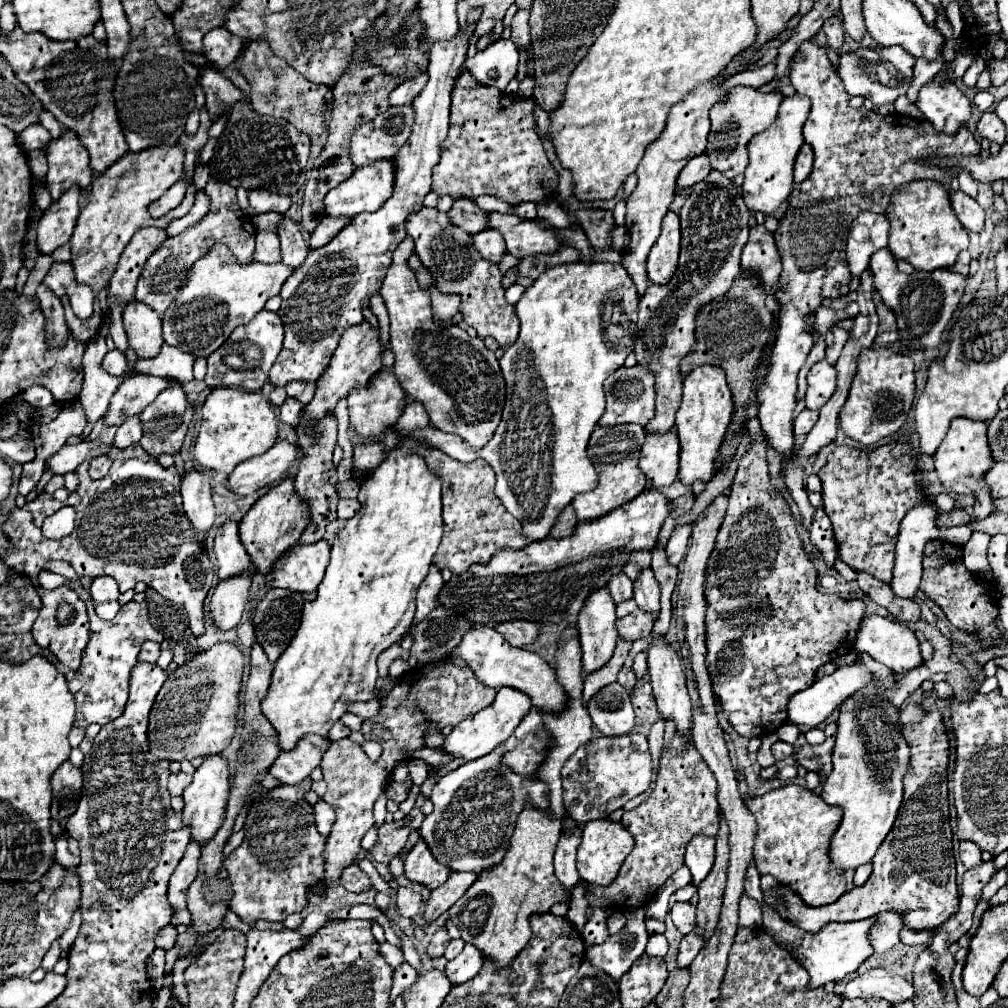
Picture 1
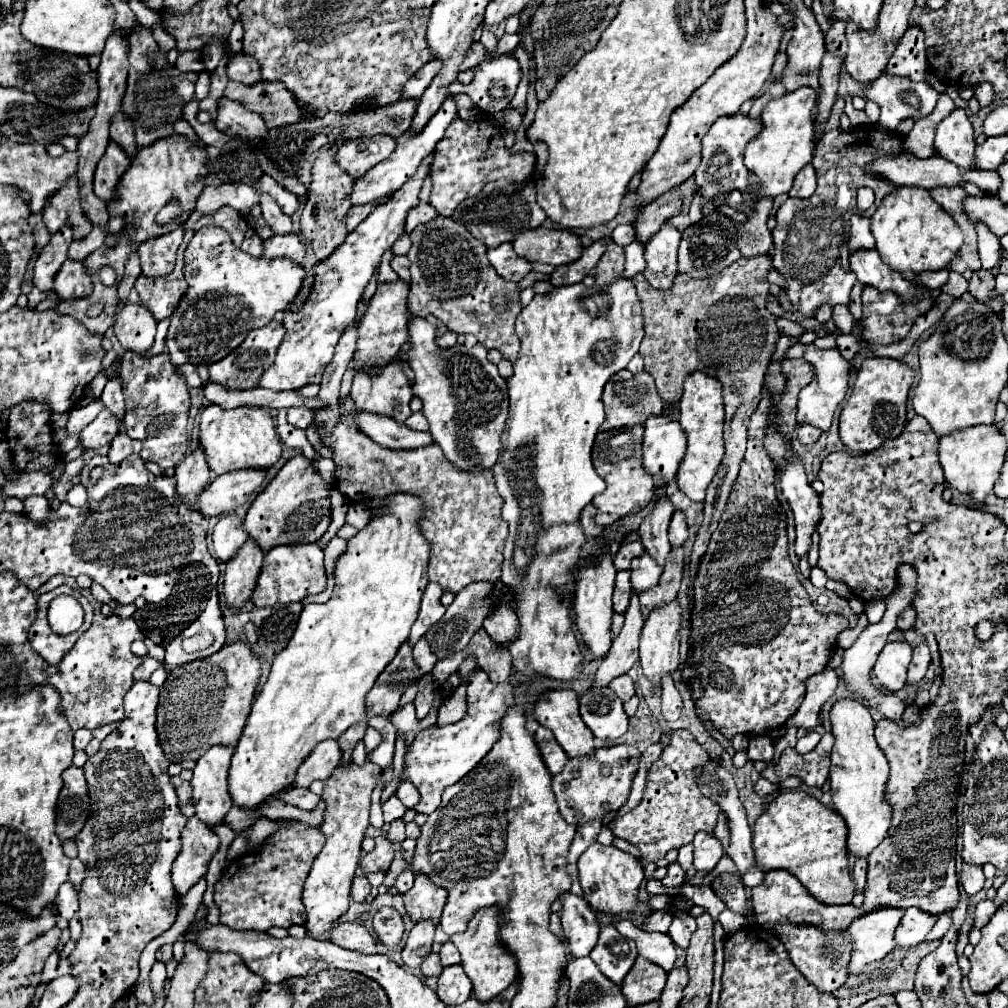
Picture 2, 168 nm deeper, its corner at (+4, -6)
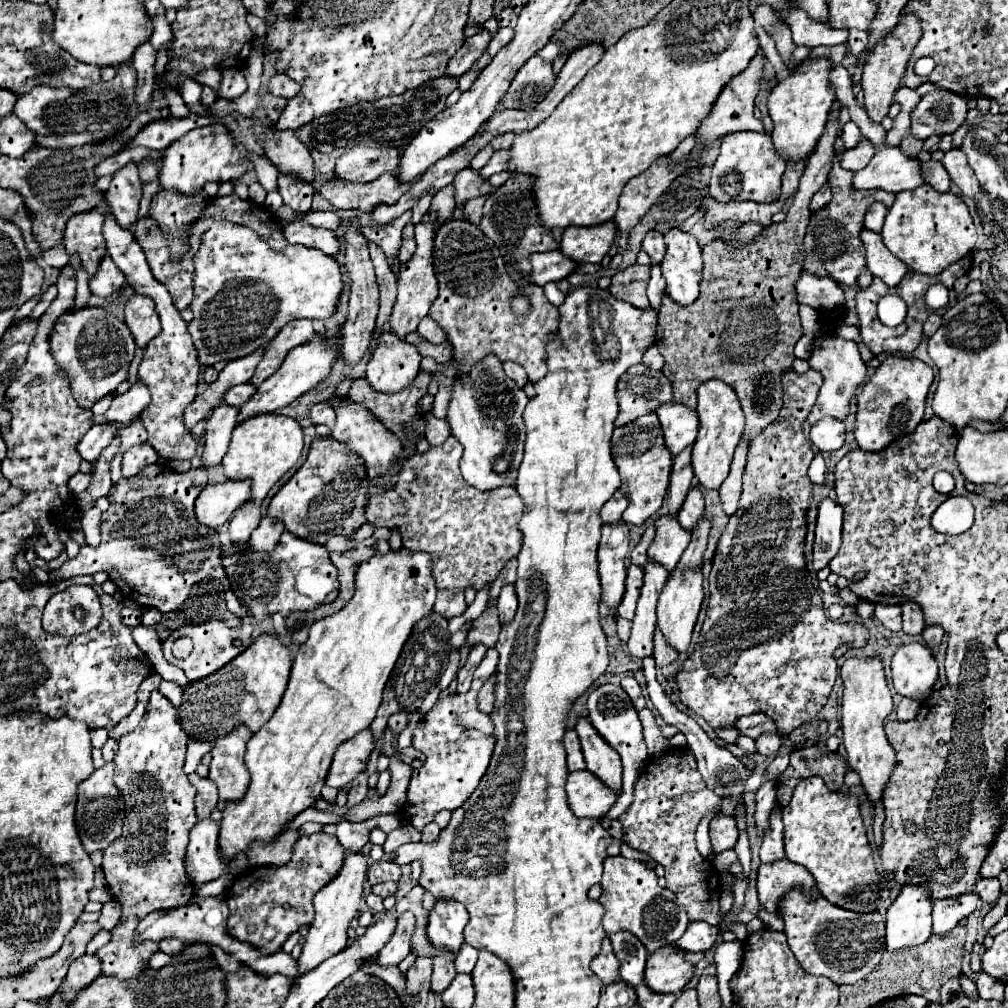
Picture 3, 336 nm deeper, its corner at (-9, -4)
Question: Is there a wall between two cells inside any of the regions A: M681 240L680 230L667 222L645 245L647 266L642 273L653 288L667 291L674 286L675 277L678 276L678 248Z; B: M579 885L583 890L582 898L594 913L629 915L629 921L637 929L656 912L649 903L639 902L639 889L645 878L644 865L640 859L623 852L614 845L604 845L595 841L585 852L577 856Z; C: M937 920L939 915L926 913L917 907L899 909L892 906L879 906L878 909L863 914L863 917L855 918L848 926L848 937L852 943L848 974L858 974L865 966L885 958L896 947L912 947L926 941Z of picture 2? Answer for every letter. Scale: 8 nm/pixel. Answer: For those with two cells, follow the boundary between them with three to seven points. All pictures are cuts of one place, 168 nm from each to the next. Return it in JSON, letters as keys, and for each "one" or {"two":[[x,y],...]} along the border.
{"A":"one","B":"one","C":{"two":[[904,909],[893,936],[896,946]]}}

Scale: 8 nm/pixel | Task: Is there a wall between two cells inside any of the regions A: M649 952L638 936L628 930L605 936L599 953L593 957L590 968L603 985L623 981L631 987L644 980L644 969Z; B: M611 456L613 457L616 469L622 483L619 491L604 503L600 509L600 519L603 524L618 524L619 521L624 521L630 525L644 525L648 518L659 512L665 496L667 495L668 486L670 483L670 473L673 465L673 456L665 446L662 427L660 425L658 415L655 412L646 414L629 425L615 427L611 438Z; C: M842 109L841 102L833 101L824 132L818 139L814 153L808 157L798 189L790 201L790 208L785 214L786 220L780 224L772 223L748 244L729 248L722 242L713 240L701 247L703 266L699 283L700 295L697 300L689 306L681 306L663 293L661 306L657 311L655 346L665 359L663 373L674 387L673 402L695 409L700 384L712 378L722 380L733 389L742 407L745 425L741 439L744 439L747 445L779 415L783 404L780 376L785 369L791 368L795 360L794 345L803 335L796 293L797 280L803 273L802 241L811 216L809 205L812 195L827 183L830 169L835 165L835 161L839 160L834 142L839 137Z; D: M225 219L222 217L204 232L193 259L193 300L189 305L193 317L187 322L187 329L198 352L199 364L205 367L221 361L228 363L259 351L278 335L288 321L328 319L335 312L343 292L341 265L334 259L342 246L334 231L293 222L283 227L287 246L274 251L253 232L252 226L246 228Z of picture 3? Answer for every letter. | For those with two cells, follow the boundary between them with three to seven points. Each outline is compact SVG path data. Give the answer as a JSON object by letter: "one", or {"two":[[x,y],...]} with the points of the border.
{"A":{"two":[[609,935],[612,951],[619,964],[618,973],[621,980]]},"B":{"two":[[618,491],[627,500],[620,516],[621,520]]},"C":"one","D":{"two":[[287,245],[306,245],[317,248],[325,255],[333,257]]}}

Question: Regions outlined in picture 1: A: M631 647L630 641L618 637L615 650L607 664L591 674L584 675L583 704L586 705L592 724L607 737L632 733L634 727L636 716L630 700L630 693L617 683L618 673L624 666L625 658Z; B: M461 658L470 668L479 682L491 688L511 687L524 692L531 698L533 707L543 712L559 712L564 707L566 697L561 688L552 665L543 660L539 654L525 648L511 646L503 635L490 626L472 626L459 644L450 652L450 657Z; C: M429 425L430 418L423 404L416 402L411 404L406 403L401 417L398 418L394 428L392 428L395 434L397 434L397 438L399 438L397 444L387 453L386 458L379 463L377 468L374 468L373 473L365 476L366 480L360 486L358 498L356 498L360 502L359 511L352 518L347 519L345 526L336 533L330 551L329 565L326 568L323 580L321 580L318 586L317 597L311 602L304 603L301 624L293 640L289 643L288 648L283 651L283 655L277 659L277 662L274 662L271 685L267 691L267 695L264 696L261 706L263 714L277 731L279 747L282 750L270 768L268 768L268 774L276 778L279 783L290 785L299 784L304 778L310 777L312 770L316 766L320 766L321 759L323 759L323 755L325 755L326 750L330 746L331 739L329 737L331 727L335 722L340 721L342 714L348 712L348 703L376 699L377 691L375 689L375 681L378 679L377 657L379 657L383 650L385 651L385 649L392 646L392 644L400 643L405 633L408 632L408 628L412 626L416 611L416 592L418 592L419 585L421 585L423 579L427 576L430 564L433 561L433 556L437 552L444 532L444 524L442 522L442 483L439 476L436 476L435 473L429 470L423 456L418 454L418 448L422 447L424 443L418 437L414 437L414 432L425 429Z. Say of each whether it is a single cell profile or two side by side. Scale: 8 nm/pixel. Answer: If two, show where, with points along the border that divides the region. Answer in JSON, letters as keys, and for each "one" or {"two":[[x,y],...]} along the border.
{"A":{"two":[[616,682],[605,685],[585,704]]},"B":"one","C":{"two":[[328,738],[317,733],[306,733],[289,750],[282,751]]}}

